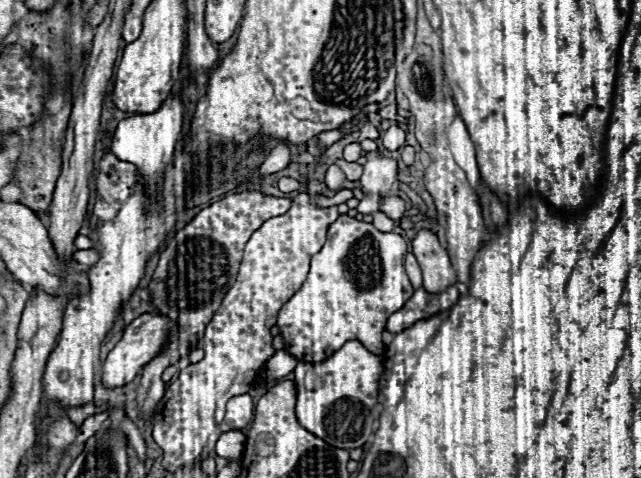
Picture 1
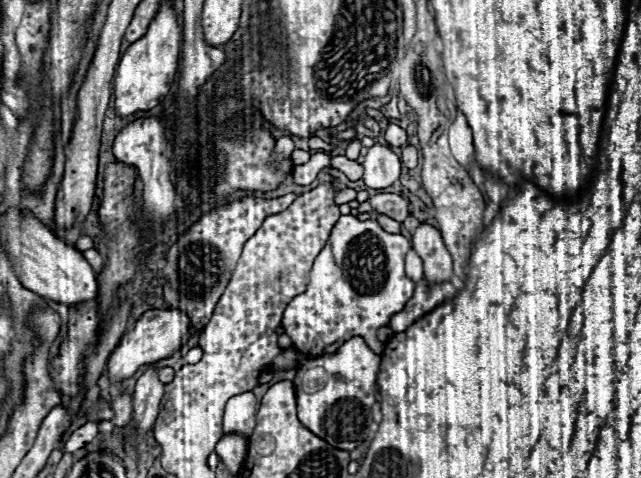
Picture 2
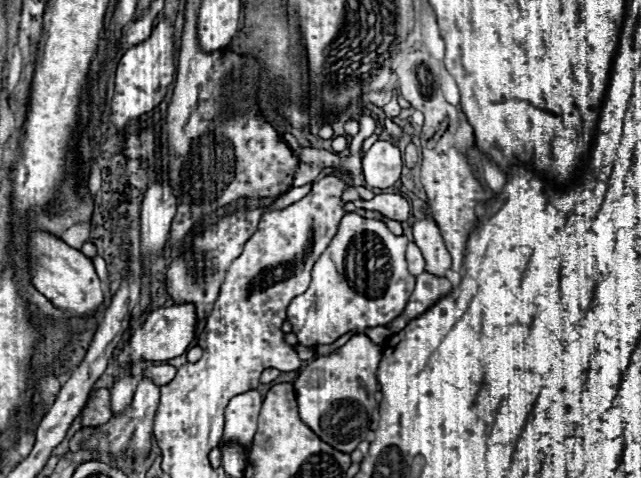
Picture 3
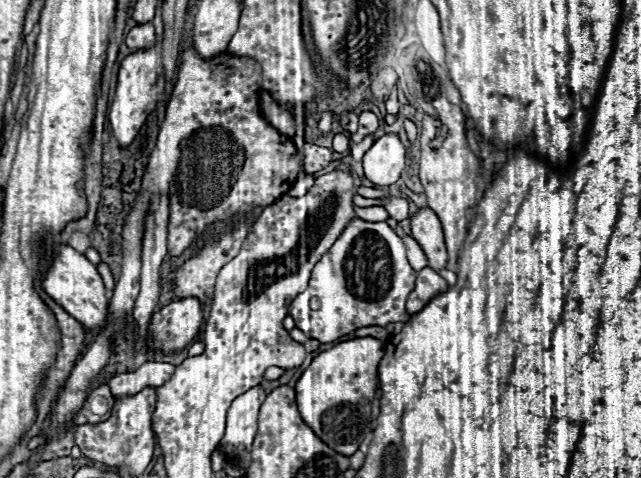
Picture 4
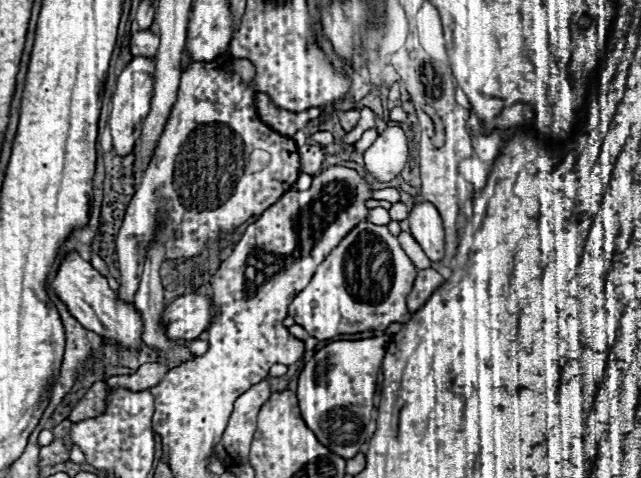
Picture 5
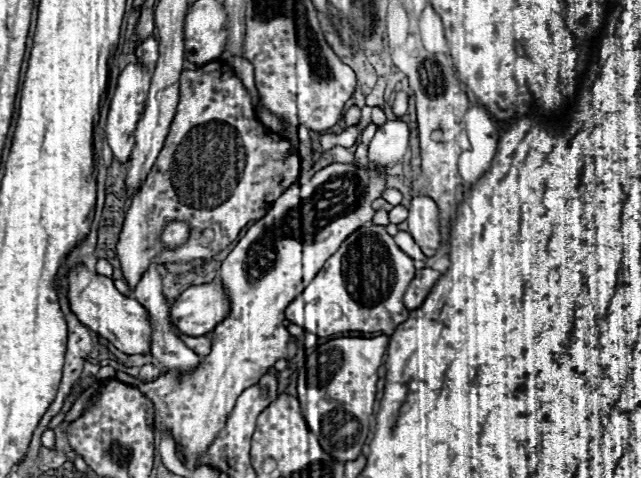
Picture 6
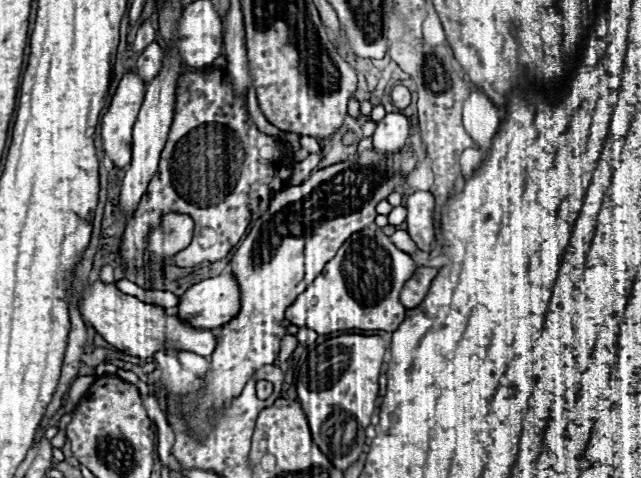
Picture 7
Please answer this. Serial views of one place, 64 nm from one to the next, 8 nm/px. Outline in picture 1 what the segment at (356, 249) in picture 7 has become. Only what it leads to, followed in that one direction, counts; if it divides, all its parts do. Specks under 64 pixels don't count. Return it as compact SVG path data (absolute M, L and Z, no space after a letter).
M342 214L330 228L328 238L322 250L312 256L310 274L302 286L278 312L276 326L280 328L280 334L286 340L286 350L302 362L322 362L324 358L332 356L344 342L358 338L370 352L382 354L384 342L382 342L382 330L386 328L388 314L394 314L408 302L408 298L414 294L414 288L406 276L404 270L404 256L406 240L400 234L394 232L380 232L370 222L360 222L356 218L350 218Z

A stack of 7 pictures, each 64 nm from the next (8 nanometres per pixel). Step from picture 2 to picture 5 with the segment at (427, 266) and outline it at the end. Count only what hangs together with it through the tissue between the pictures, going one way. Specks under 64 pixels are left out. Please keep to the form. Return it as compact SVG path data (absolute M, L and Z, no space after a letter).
M416 202L408 216L410 234L422 246L426 256L432 262L442 260L444 256L444 228L438 210L430 202Z

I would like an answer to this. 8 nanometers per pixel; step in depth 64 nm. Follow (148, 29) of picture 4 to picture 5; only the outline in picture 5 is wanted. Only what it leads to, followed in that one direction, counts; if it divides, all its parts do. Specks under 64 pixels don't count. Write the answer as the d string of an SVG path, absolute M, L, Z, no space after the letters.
M138 30L132 34L130 48L134 56L144 56L144 58L154 58L158 50L158 36L150 30Z

